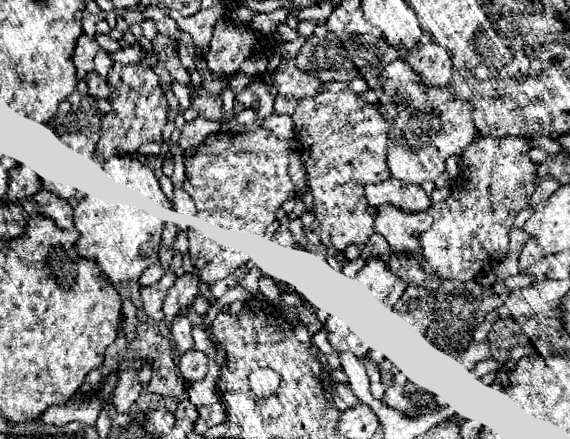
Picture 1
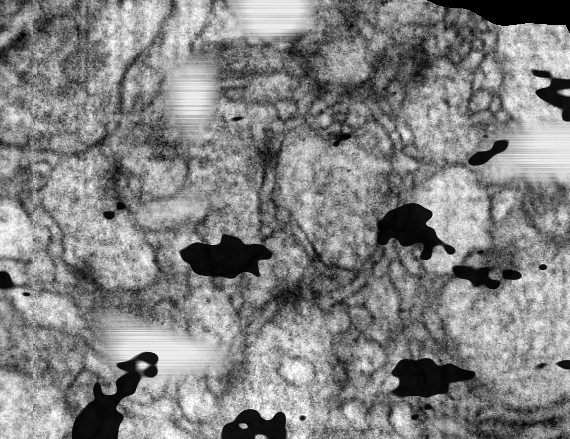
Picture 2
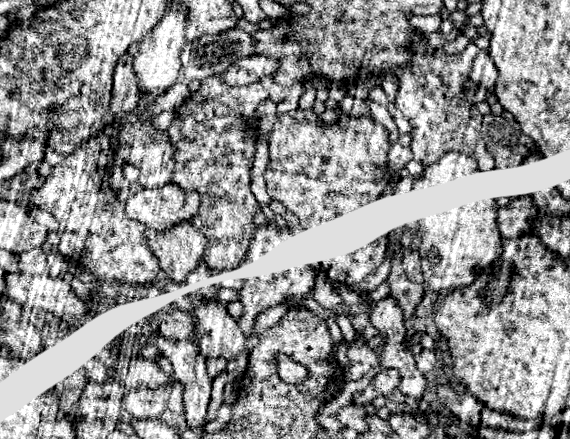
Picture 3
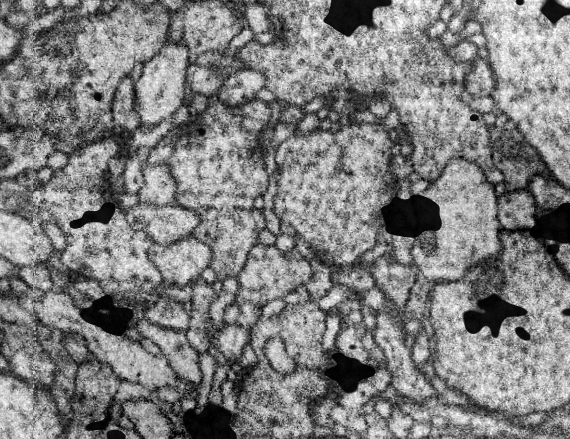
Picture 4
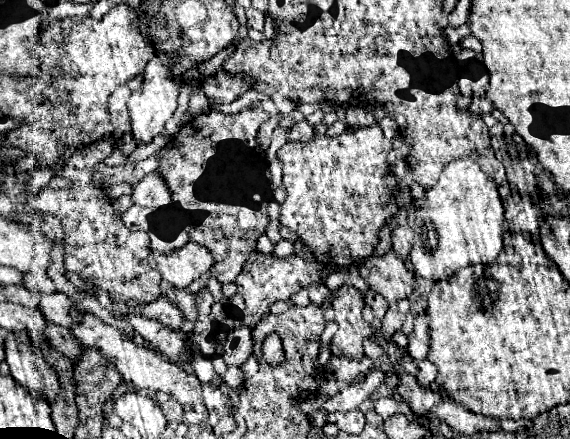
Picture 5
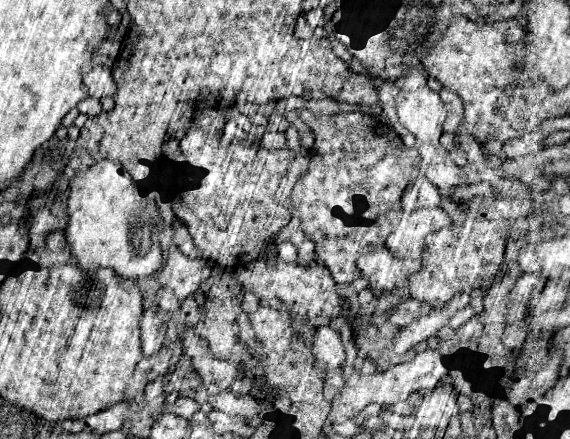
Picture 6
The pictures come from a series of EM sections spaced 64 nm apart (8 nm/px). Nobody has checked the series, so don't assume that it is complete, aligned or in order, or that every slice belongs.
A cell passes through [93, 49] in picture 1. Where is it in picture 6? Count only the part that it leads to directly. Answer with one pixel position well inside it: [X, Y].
[99, 83]

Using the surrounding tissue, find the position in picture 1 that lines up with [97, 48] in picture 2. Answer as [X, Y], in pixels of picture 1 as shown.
[480, 34]

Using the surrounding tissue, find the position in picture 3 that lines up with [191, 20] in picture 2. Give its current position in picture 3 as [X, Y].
[185, 6]

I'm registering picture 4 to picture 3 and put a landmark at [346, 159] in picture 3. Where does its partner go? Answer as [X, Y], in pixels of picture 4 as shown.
[350, 169]

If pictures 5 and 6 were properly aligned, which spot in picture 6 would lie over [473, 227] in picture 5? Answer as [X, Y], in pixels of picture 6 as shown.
[96, 227]

